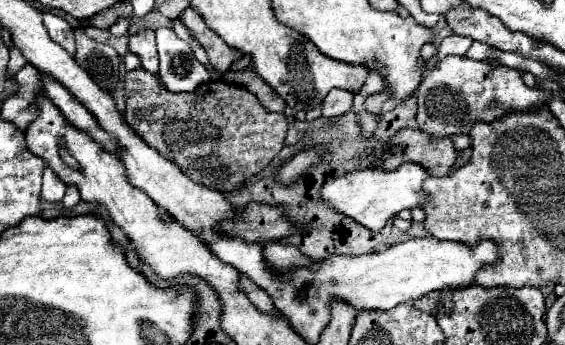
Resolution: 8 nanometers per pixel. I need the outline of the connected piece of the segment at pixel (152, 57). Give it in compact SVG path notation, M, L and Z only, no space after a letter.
M144 30L144 32L136 34L136 36L130 36L128 48L130 48L130 52L140 56L142 68L146 68L148 72L158 72L156 40L154 40L154 32L152 30Z

